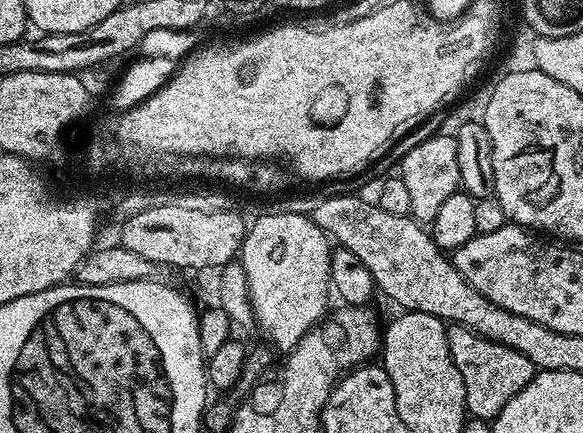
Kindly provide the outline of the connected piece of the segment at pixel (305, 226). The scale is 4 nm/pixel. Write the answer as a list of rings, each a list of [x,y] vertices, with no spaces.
[[[275,213],[264,214],[253,226],[251,223],[247,227],[238,261],[246,272],[248,302],[252,305],[259,329],[264,329],[263,337],[274,344],[277,351],[287,352],[293,350],[298,340],[302,340],[302,336],[306,336],[306,332],[316,323],[323,322],[329,313],[328,294],[330,298],[332,284],[330,260],[333,247],[328,246],[329,235],[322,228],[318,228],[318,224],[314,224],[307,213]]]

